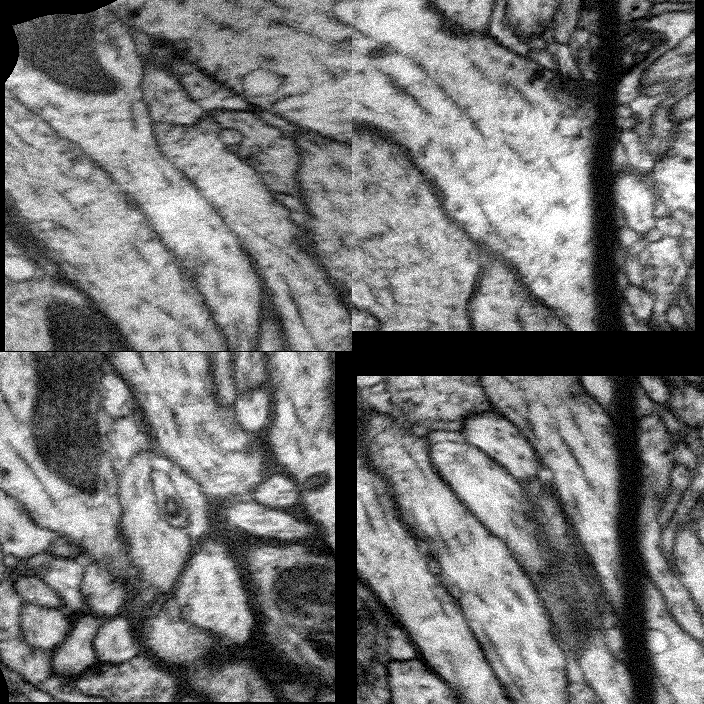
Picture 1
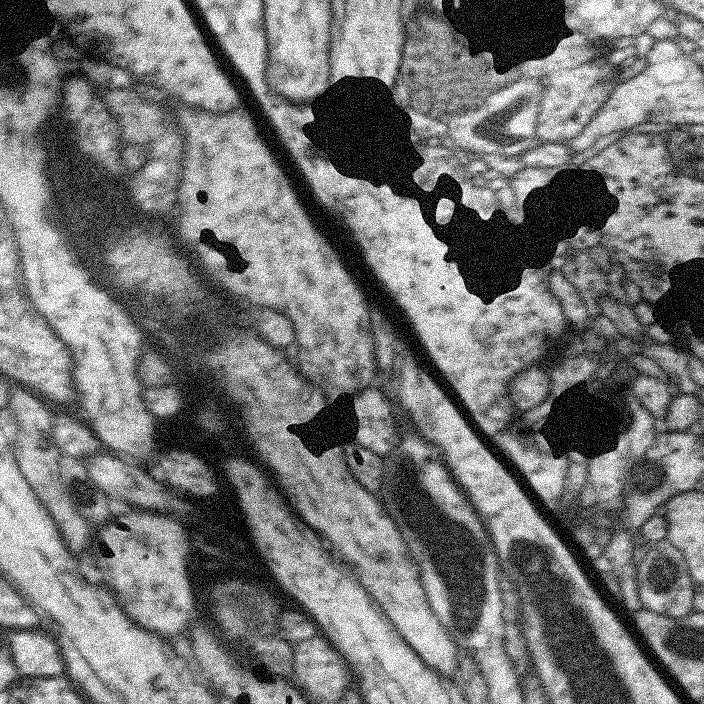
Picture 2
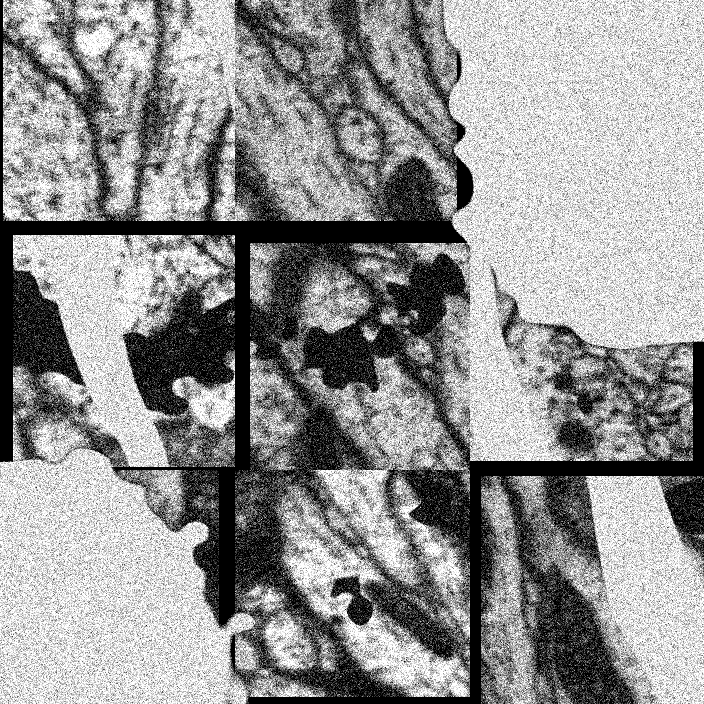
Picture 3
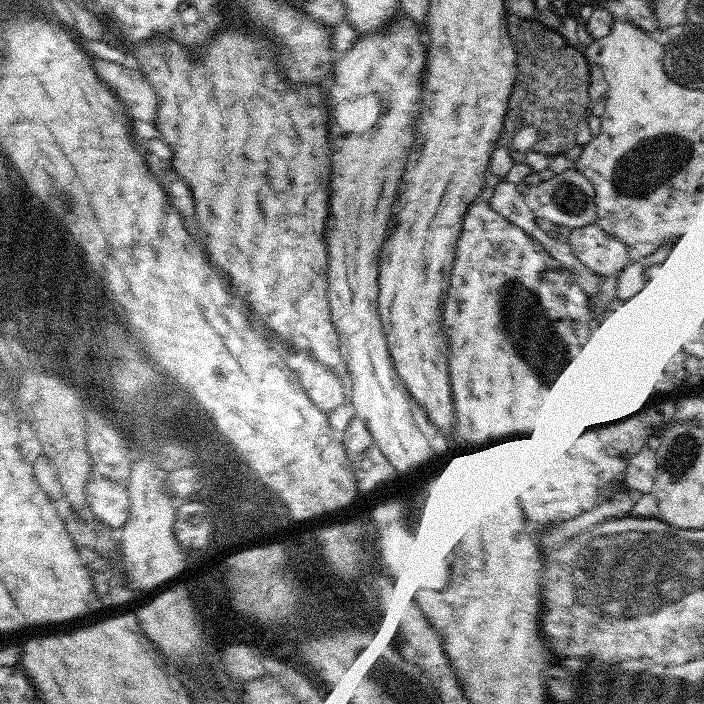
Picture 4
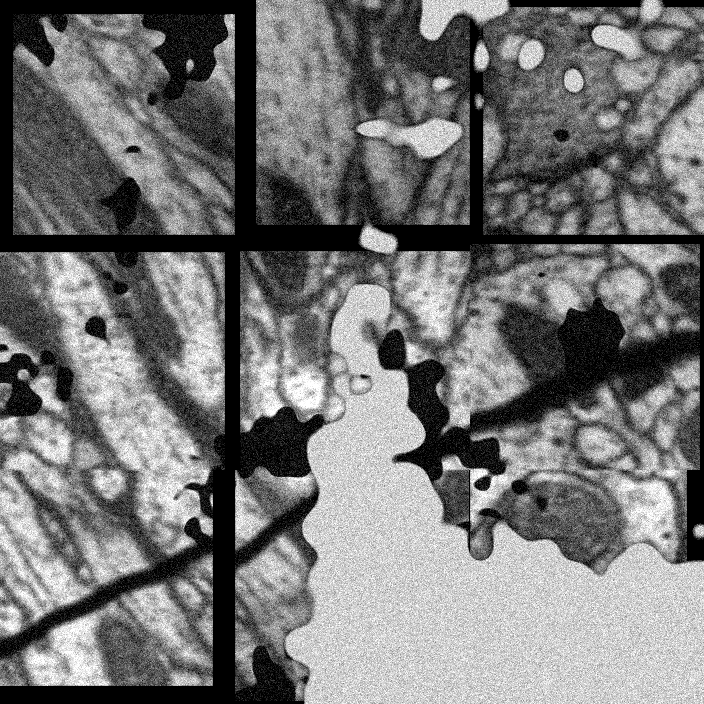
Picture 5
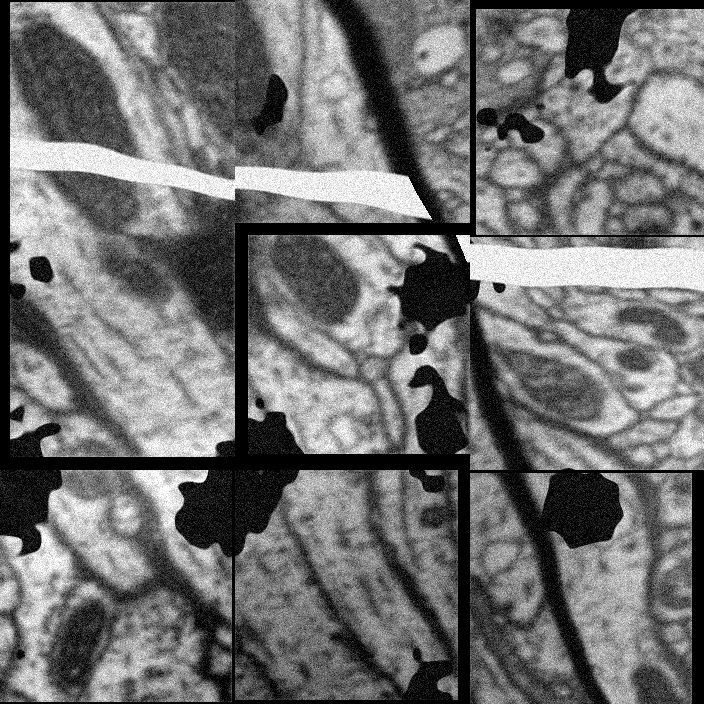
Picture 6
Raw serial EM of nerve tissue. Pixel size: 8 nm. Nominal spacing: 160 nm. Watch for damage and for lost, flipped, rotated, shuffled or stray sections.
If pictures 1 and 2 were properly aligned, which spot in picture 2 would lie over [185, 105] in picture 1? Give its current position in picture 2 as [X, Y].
[96, 104]

